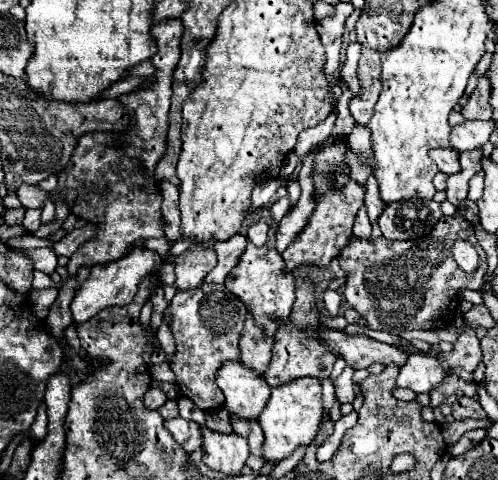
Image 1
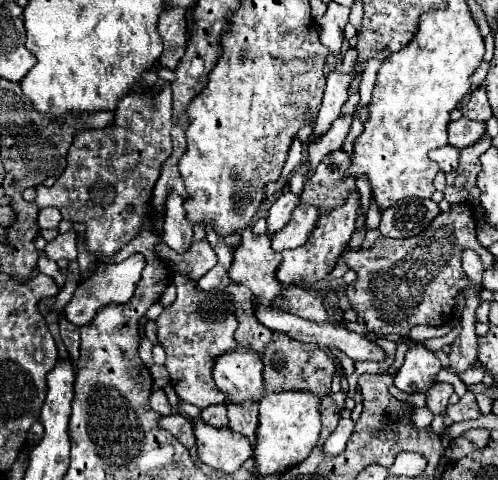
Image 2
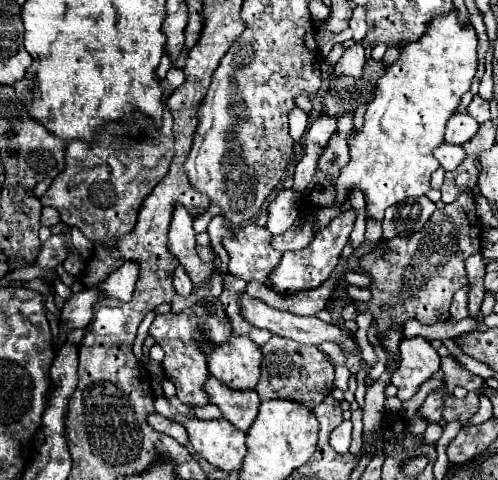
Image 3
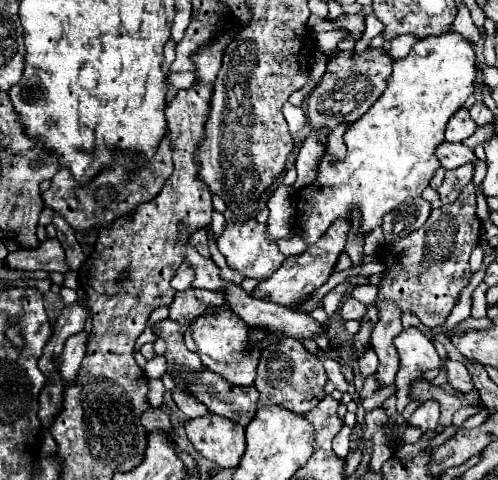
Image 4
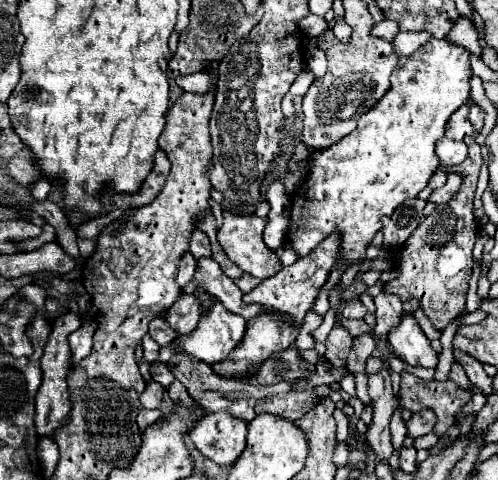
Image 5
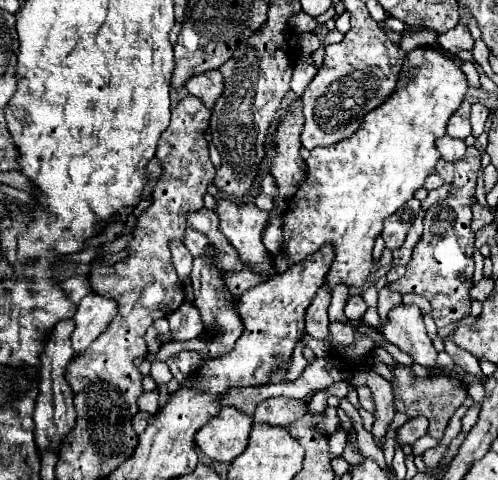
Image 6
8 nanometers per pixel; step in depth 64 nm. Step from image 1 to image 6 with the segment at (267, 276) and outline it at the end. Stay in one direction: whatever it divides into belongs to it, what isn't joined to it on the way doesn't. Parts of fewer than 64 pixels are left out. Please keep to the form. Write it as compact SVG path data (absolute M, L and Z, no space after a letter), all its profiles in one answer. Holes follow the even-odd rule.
M226 198L216 202L214 212L220 218L220 230L238 250L240 260L250 264L254 272L266 274L270 270L270 254L262 244L262 230L268 222L268 212L260 210L256 204L238 206Z

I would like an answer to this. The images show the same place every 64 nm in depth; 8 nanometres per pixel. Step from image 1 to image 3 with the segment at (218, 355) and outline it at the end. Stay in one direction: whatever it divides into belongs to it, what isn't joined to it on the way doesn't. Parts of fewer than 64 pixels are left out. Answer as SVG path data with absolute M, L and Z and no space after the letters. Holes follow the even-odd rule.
M178 266L176 268L176 272L174 272L174 288L176 288L176 292L180 294L180 296L190 296L190 292L192 292L192 280L190 280L190 276L186 274L186 270L184 270L184 266ZM204 300L198 302L196 306L184 310L182 314L166 314L166 316L156 316L152 326L150 326L150 334L154 336L154 340L162 346L162 350L166 352L164 360L162 360L162 368L168 380L174 382L176 386L176 396L180 398L180 402L190 404L190 406L204 406L208 404L208 396L204 392L204 382L208 380L208 366L206 366L206 356L200 352L200 344L202 344L202 336L210 336L210 340L216 346L222 346L228 342L228 336L232 332L232 326L228 322L228 316L224 312L224 306L220 304L220 300Z

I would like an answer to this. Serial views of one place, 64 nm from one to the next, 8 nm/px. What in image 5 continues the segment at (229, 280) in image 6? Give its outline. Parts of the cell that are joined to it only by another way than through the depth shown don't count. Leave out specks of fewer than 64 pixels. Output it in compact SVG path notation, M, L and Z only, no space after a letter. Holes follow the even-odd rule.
M242 274L240 278L236 278L236 280L234 280L234 284L236 284L244 294L246 294L246 292L250 292L258 285L258 279L250 274Z

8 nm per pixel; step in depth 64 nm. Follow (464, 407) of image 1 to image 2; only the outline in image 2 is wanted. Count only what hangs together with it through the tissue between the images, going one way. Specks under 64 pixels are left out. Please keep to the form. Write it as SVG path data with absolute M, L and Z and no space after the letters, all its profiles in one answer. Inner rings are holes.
M466 392L456 404L450 404L446 408L446 414L452 418L452 422L464 422L464 420L472 420L480 416L476 398L472 392Z

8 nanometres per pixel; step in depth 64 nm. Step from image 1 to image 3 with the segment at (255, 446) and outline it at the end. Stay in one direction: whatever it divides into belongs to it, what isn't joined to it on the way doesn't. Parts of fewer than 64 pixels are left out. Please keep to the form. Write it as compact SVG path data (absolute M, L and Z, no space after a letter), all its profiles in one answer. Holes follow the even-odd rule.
M208 376L206 384L204 384L204 390L210 396L210 404L218 406L222 416L232 426L246 432L252 426L252 422L256 420L258 406L260 406L256 390L236 392L234 388L228 388L226 384L222 384L220 380L216 380L212 376Z

